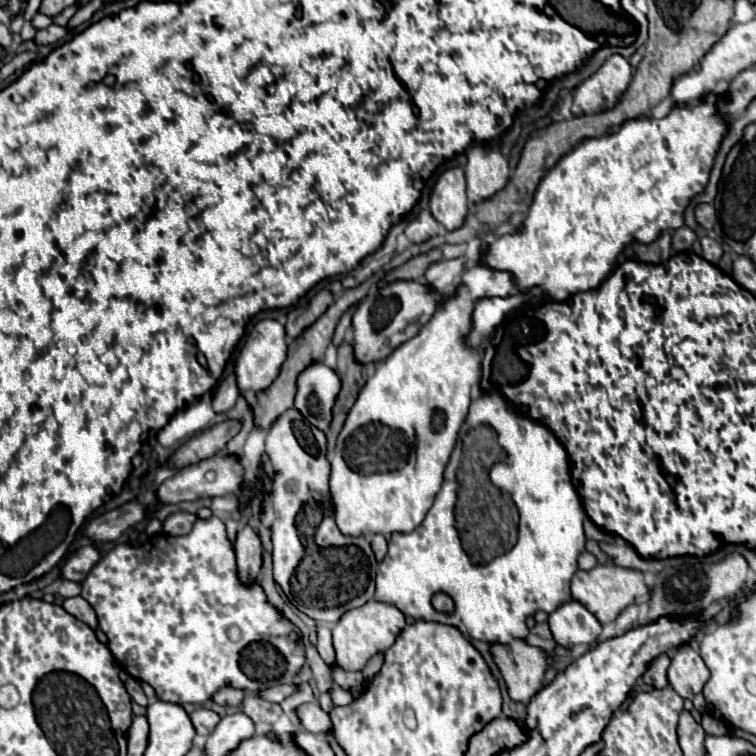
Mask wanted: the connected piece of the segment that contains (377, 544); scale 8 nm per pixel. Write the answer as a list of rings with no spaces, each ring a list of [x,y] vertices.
[[[376,534],[376,536],[370,536],[370,538],[368,538],[368,542],[372,544],[374,556],[376,556],[376,560],[380,562],[380,560],[386,556],[386,538],[384,538],[384,536],[380,536],[380,534]]]

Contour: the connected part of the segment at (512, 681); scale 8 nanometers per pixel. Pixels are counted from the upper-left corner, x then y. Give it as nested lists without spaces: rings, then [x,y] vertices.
[[[510,640],[508,644],[492,644],[490,654],[506,682],[508,696],[516,702],[528,700],[542,688],[550,658],[544,650],[528,646],[524,640]]]

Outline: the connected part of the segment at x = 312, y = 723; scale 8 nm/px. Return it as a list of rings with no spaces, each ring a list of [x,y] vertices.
[[[314,700],[314,702],[306,702],[306,704],[300,704],[296,708],[296,714],[300,718],[300,724],[312,732],[312,734],[330,734],[330,718],[328,714],[320,708],[320,704]]]

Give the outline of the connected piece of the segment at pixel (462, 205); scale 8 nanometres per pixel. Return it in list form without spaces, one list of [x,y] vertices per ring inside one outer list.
[[[450,168],[444,174],[440,174],[432,190],[430,212],[446,230],[456,230],[460,228],[460,224],[464,224],[468,200],[466,200],[466,180],[460,168]]]

